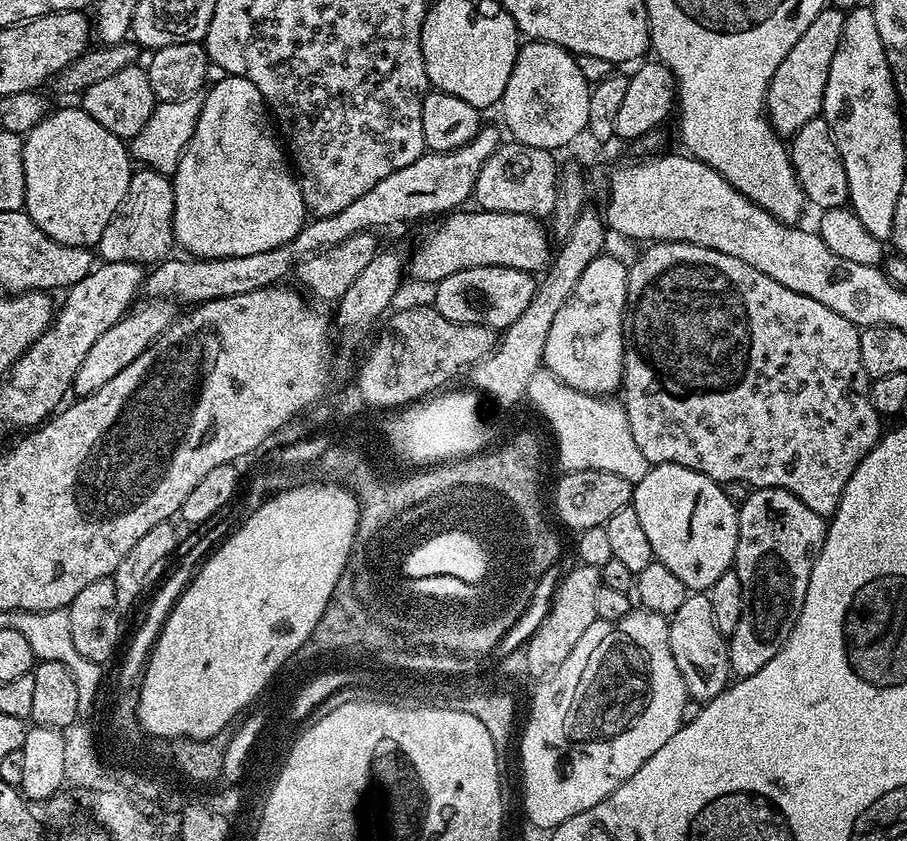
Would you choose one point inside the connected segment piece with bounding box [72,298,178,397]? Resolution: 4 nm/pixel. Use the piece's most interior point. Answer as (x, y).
(139, 328)

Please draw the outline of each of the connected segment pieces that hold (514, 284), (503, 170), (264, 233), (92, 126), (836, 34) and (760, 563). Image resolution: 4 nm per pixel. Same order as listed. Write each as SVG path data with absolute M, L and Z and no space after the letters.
M478 266L470 270L458 270L450 278L435 285L434 307L442 318L459 324L481 324L493 330L509 328L530 306L537 281L533 273L503 268L502 266Z
M515 142L501 143L478 172L474 189L475 207L485 212L551 217L558 179L558 160L552 156L555 155L546 148Z
M227 74L221 75L219 78L221 80L212 89L209 87L203 93L204 105L198 114L198 122L194 126L194 134L184 148L182 158L176 167L176 173L170 177L172 189L174 190L172 235L175 243L179 247L181 244L188 251L185 253L189 257L201 260L217 260L218 258L241 256L242 254L262 254L262 250L274 250L274 246L282 246L286 242L293 240L306 223L306 209L304 207L304 199L302 198L302 190L300 189L300 181L294 175L293 169L290 167L289 157L286 155L285 149L278 139L278 132L270 119L264 95L258 90L258 86L254 86L254 82L250 82L246 78L238 78L237 76Z
M73 106L73 108L60 108L57 112L56 109L49 111L48 116L42 122L38 122L38 126L34 126L26 133L22 150L22 170L26 178L26 198L24 199L23 211L28 213L28 217L35 222L38 230L42 230L42 234L54 238L54 242L62 242L66 246L74 246L75 248L92 248L102 238L102 230L106 230L106 222L110 222L110 218L116 213L116 208L122 206L122 202L130 190L134 160L130 155L129 145L125 141L121 140L119 136L110 134L110 130L106 130L106 126L94 122L94 118L90 118L90 114L86 114L83 108Z
M825 6L818 18L814 18L814 22L806 26L806 34L802 34L802 38L794 42L794 50L790 50L786 58L782 58L782 66L774 70L774 78L766 97L766 115L777 136L791 138L798 130L802 130L802 126L806 126L806 122L821 115L830 62L842 38L844 18L845 13L841 9Z
M781 488L749 491L738 508L740 541L734 570L742 582L742 618L728 640L733 677L758 674L790 638L806 602L810 570L828 533L825 517L814 514L806 502Z

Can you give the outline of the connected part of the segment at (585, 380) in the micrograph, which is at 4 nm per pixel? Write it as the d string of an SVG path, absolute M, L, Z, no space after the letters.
M602 254L582 270L578 286L550 322L543 367L564 384L591 396L612 394L624 378L624 307L628 293L627 263Z

